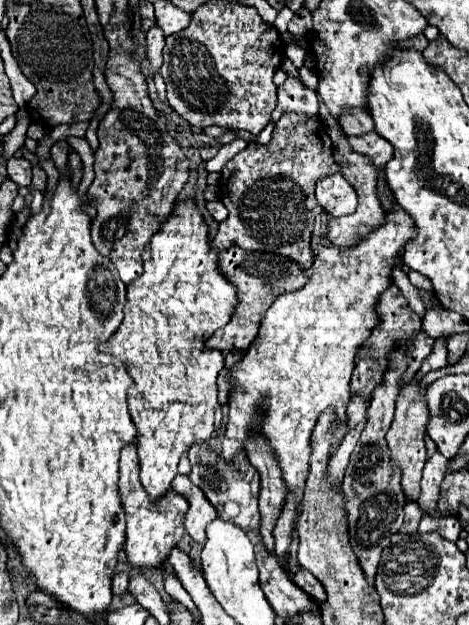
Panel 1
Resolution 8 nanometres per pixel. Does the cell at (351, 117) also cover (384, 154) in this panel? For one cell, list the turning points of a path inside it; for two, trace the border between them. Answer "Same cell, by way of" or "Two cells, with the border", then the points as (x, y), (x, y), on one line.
Two cells, with the border (346, 137), (363, 136), (375, 131)

